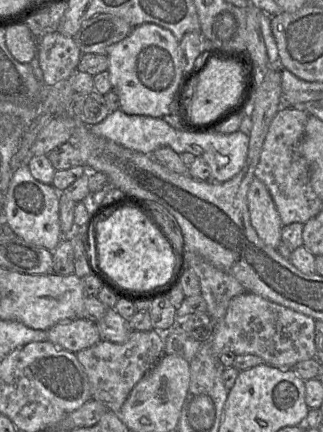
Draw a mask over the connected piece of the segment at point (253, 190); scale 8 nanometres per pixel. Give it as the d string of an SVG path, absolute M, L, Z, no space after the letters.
M253 178L247 194L250 222L258 237L276 249L281 241L282 222L266 186Z

